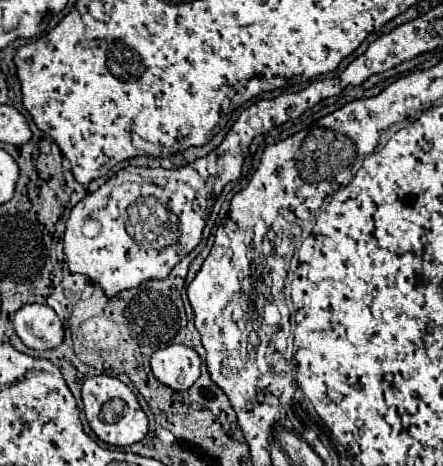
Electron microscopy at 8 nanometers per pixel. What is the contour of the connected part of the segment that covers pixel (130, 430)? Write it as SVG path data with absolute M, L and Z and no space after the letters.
M97 375L87 379L83 385L83 403L85 403L87 421L103 443L109 443L115 447L127 447L141 441L149 431L149 419L141 409L135 393L117 377Z

